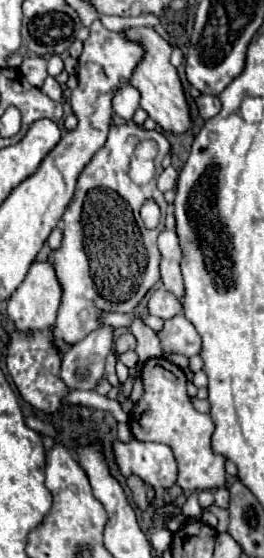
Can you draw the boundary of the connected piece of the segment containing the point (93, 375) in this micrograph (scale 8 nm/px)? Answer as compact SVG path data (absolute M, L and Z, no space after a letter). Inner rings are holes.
M101 326L93 330L85 340L71 346L63 356L61 378L69 388L79 390L97 390L107 396L111 386L105 380L105 358L113 346L113 326ZM101 380L101 382L99 382Z

